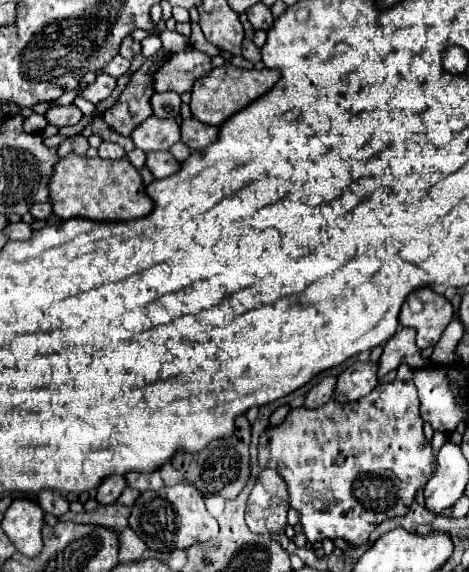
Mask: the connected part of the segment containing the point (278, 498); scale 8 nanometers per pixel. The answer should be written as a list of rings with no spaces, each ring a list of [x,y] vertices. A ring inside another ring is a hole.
[[[261,469],[247,501],[247,527],[261,535],[285,533],[289,509],[289,491],[283,477],[275,469]]]

